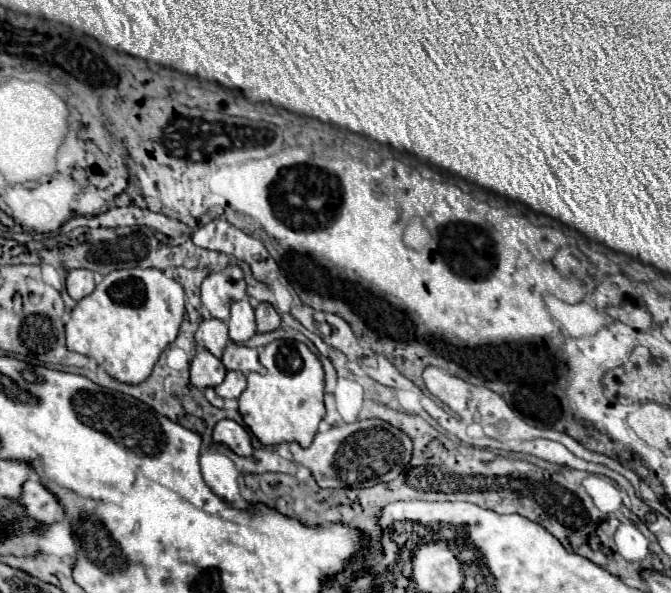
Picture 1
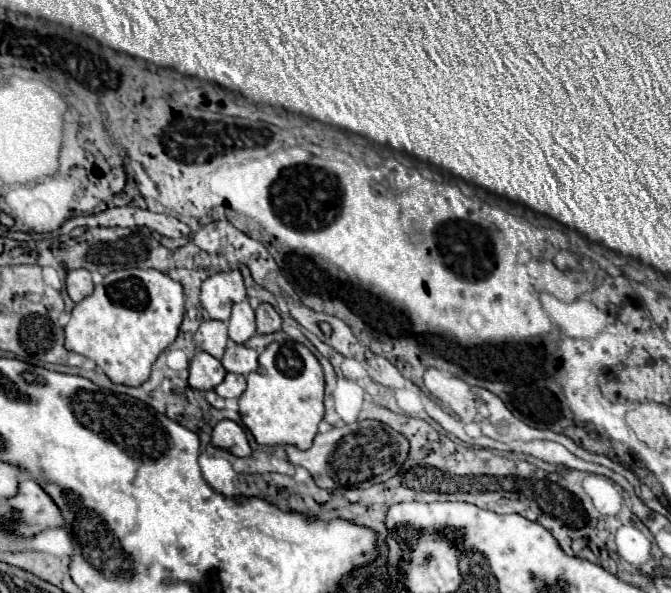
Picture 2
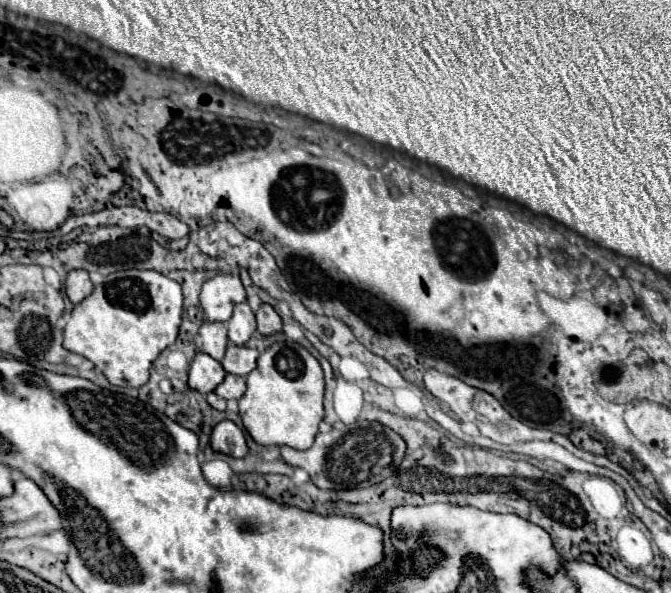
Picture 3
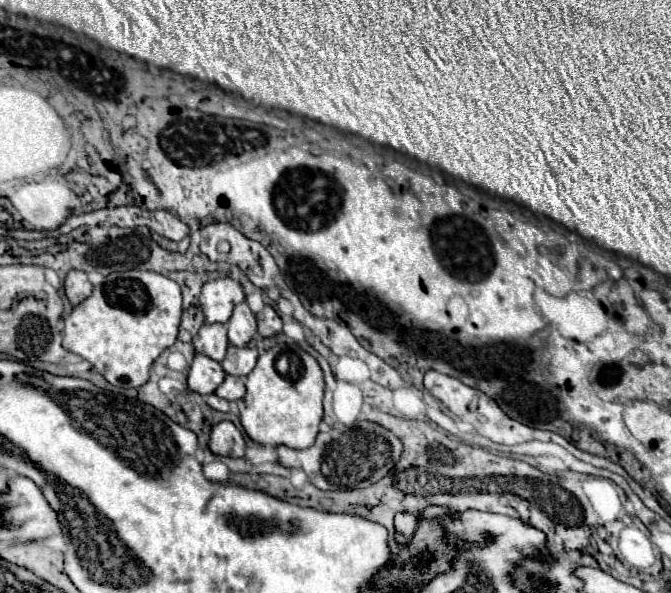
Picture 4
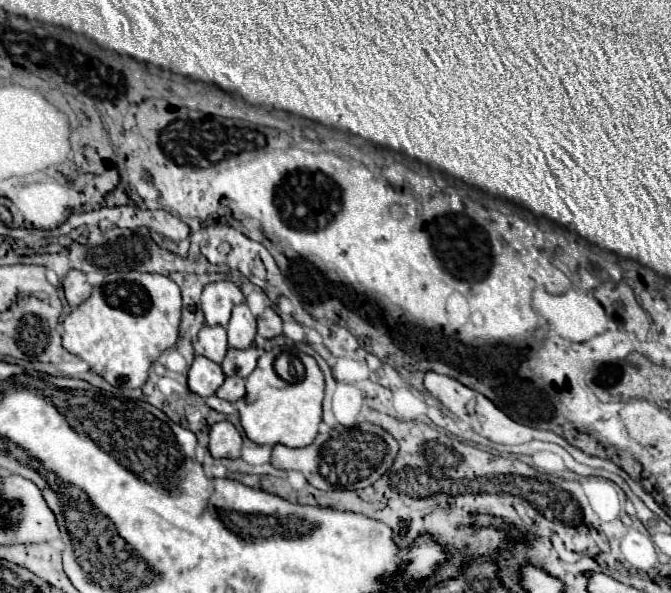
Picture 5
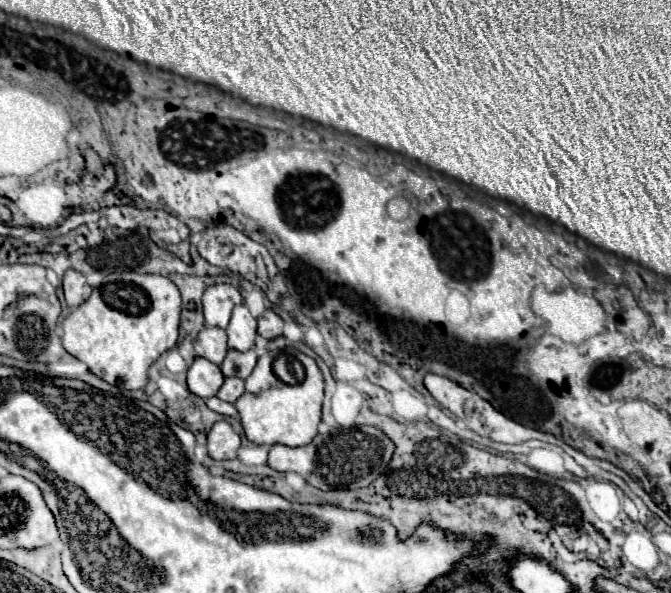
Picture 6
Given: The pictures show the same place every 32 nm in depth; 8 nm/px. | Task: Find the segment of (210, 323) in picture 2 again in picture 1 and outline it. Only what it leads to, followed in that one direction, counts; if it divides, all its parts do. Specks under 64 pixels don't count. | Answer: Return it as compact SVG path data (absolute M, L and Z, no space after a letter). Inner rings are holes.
M216 318L204 320L198 326L194 338L196 338L198 348L204 348L204 350L212 352L216 358L220 358L228 344L228 326L226 326L226 322L216 320Z

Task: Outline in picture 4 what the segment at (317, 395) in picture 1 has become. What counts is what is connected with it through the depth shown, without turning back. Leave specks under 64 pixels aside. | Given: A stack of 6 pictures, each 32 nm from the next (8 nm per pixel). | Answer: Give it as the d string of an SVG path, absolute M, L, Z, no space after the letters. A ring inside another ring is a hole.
M274 346L260 354L256 368L246 378L246 396L238 400L244 432L258 444L284 444L290 448L308 448L314 444L322 420L324 374L318 362L300 346L292 346L292 378L276 372L276 356L282 348Z

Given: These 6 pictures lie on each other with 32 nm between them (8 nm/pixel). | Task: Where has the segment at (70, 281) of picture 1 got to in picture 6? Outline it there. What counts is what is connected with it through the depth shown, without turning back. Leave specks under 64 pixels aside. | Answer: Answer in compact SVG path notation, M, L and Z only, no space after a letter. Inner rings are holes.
M68 270L68 272L64 274L62 284L64 284L66 304L68 304L70 308L78 308L78 306L90 296L90 292L92 292L92 288L86 284L84 274L80 274L80 272L76 272L76 270Z

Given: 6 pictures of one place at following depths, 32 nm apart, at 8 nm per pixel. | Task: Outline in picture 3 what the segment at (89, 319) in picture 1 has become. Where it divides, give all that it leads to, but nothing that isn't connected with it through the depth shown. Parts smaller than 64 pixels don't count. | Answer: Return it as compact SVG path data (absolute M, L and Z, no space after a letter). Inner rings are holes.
M122 270L108 274L94 292L74 306L70 320L64 328L64 348L88 358L110 384L124 388L138 388L148 382L150 366L160 352L172 346L178 338L178 326L182 322L182 288L178 282L156 270Z

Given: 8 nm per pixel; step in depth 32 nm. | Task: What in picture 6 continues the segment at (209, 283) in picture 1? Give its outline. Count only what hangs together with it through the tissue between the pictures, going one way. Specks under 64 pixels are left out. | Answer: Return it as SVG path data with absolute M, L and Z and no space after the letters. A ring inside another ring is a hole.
M230 284L210 286L202 296L206 326L226 328L230 322L234 302L242 302L242 296L234 286L230 286Z

